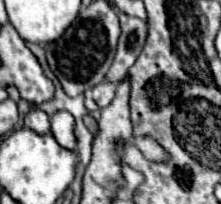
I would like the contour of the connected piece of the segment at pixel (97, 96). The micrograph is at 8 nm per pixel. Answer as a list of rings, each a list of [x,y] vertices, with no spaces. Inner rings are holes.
[[[98,83],[94,89],[92,89],[92,99],[96,101],[96,105],[100,107],[100,109],[104,109],[106,105],[110,105],[110,101],[112,101],[112,97],[114,97],[114,91],[116,91],[116,83]]]

